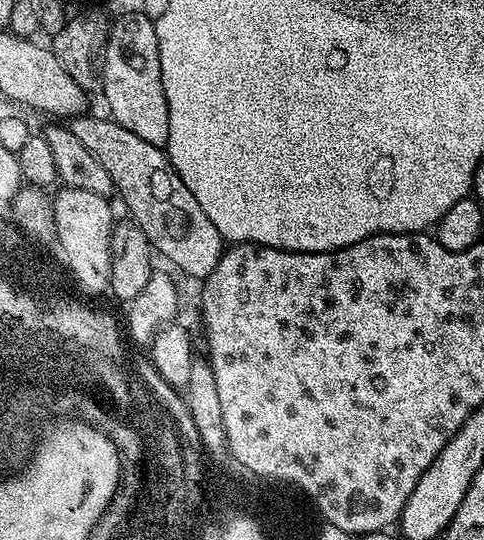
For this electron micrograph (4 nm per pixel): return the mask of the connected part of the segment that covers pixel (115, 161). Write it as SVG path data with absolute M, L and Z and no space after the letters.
M104 114L71 117L70 129L74 138L78 138L78 142L82 142L82 146L94 154L94 158L98 158L106 174L110 174L113 189L118 196L120 192L128 207L127 215L133 224L140 227L142 234L146 234L153 249L159 255L161 252L178 271L193 276L196 282L209 276L224 257L226 241L218 234L214 222L206 218L194 194L186 190L186 182L178 178L168 160L167 151L138 138L138 134L130 134L126 126Z

